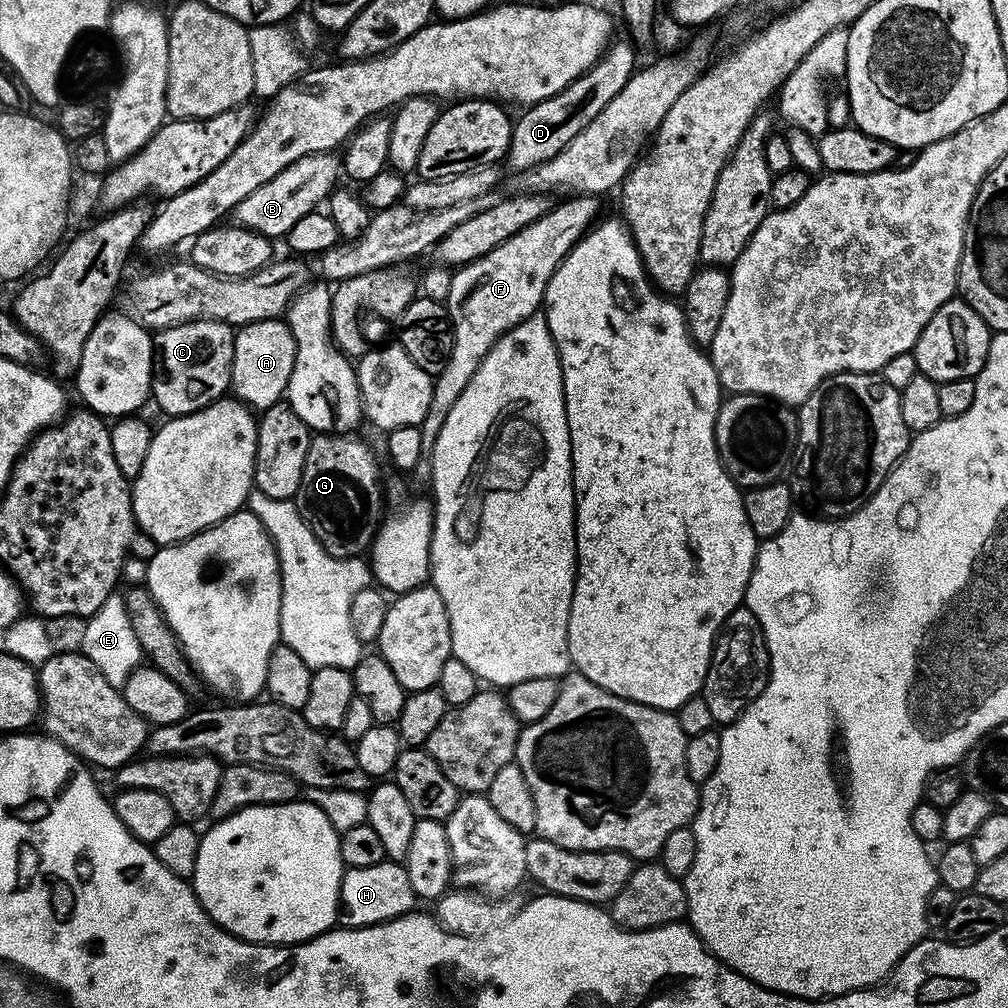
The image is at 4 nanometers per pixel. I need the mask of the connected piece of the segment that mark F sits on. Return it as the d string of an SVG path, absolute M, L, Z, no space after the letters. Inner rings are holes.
M572 194L561 200L564 200L561 204L553 203L548 212L538 218L538 222L530 222L530 226L518 230L518 234L506 238L502 246L494 246L490 254L459 265L452 272L446 307L454 330L454 350L450 354L450 362L446 362L446 370L442 370L442 374L432 381L430 410L426 410L426 418L418 425L422 434L422 458L414 473L415 479L427 481L431 477L432 451L442 430L442 422L446 422L462 390L470 386L474 370L482 366L486 354L490 354L498 338L541 311L544 291L554 270L558 270L566 254L570 254L570 250L601 215L601 197Z

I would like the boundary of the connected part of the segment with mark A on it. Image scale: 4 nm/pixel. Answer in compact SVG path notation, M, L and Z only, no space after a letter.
M280 318L250 322L235 329L230 392L253 410L263 410L285 399L296 361L296 343L290 326Z

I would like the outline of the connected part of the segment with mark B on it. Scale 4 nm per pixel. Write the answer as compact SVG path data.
M319 152L306 158L298 158L298 162L286 166L286 170L274 174L270 182L262 182L262 186L258 186L254 194L246 194L246 198L238 202L234 209L235 223L269 238L287 237L298 218L306 218L306 214L317 211L327 201L337 187L336 179L341 179L341 176L341 157L332 152Z

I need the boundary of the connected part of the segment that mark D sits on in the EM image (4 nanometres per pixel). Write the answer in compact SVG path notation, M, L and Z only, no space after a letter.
M627 39L619 40L608 45L603 56L588 72L570 82L558 94L525 107L521 111L524 113L515 117L506 164L517 168L517 173L520 174L527 172L529 168L536 168L542 162L554 158L554 154L558 154L566 146L570 146L572 139L578 135L578 130L583 130L587 124L594 122L600 111L606 110L606 102L610 102L610 98L614 98L614 94L618 94L618 90L626 86L638 67L637 49Z

